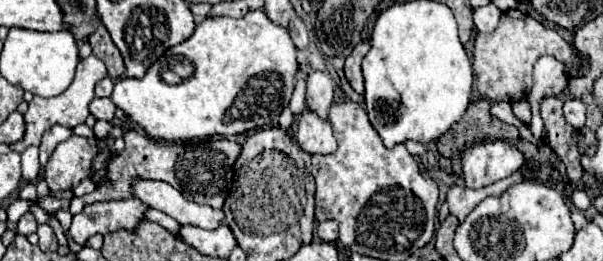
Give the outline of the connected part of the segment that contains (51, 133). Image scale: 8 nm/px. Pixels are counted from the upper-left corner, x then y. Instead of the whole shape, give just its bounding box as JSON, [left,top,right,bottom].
[39,124,73,166]

